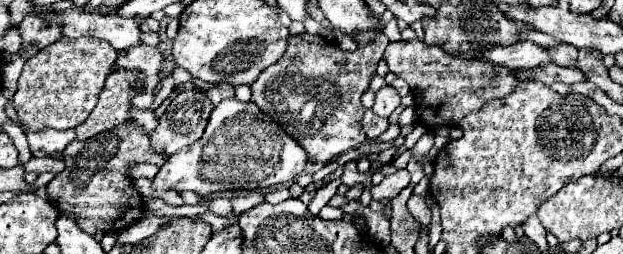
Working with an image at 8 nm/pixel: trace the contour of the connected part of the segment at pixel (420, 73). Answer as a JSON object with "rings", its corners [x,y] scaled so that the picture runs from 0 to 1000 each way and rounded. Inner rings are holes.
{"rings":[[[676,154],[628,161],[621,177],[615,224],[618,224],[621,256],[624,256],[624,280],[631,280],[637,303],[644,303],[647,319],[657,327],[663,390],[666,390],[669,476],[676,476],[676,492],[685,500],[685,516],[692,516],[692,524],[698,524],[708,500],[730,500],[750,445],[769,437],[788,390],[814,382],[833,335],[833,319],[836,319],[827,295],[830,287],[827,272],[801,264],[795,248],[782,248],[782,240],[769,240],[769,232],[727,224],[727,217],[717,217],[708,185],[682,185],[682,169],[676,169]]]}

